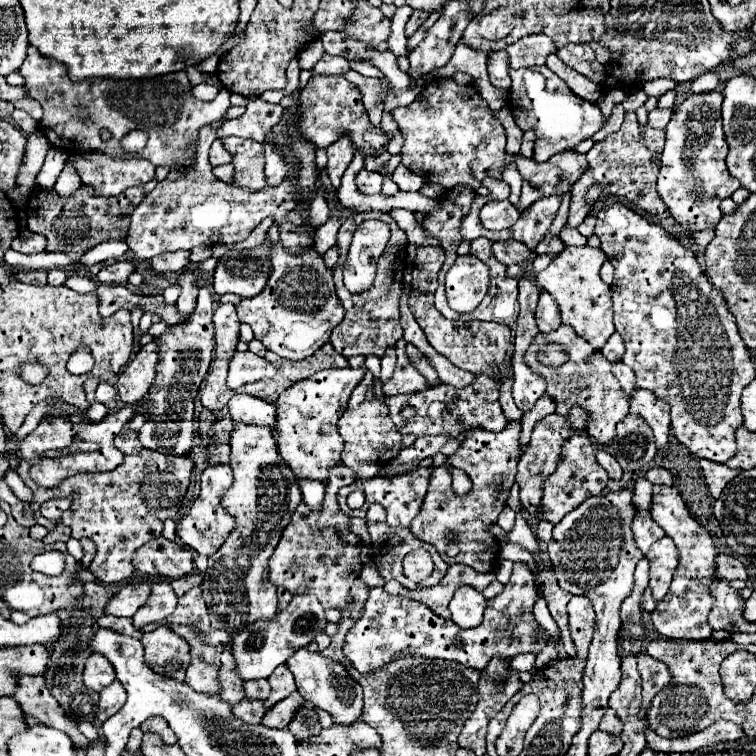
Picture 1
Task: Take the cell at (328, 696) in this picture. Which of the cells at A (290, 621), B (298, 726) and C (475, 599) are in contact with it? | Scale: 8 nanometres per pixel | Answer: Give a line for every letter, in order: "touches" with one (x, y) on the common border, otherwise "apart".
A: touches (294, 651)
B: touches (311, 704)
C: apart

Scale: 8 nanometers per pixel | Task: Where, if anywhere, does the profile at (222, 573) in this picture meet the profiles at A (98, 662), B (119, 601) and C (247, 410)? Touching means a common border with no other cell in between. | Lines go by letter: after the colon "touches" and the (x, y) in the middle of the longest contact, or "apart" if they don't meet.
A: apart
B: apart
C: touches (255, 424)

